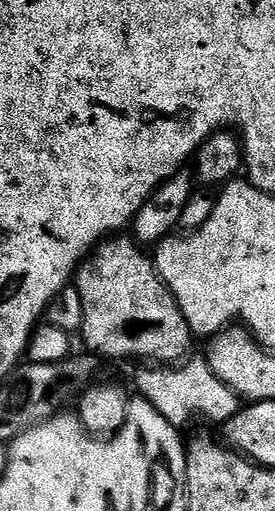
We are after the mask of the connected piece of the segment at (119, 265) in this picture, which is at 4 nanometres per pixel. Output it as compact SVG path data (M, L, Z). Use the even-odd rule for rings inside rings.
M110 236L78 266L75 289L79 292L79 300L83 300L83 324L79 338L85 341L86 351L102 359L142 358L141 362L145 364L180 363L195 341L193 329L187 324L175 296L158 276L154 259L150 255L148 258L140 249L144 250L132 237Z

